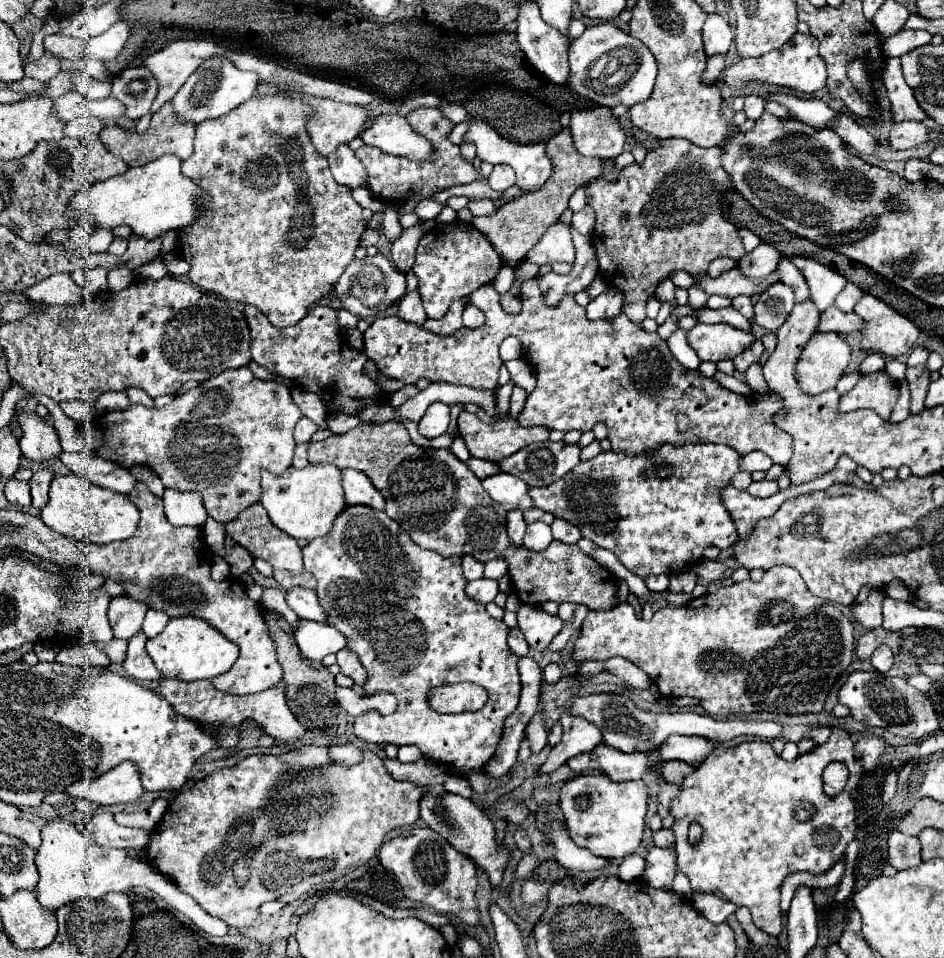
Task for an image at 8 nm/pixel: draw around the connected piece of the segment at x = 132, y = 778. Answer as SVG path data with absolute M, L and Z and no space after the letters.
M123 761L113 771L107 771L99 779L77 781L67 787L67 793L77 799L87 799L97 805L119 805L137 801L145 789L141 771L131 761Z

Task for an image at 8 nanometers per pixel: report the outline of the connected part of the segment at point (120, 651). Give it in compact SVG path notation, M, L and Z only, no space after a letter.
M113 637L109 643L101 643L101 641L97 641L97 639L85 639L85 641L97 645L99 649L103 649L105 655L111 659L111 663L123 663L125 651L127 651L127 641L115 639L115 637Z

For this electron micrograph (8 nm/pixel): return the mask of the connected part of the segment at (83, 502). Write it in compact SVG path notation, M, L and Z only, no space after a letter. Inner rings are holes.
M75 473L59 475L53 479L49 489L49 501L41 509L41 519L45 525L57 533L85 543L109 543L121 541L135 533L139 523L139 511L129 501L127 495L103 489L89 479L83 479Z

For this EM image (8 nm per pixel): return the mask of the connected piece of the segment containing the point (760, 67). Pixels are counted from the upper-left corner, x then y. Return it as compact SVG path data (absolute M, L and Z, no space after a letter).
M795 33L783 47L763 57L741 59L725 69L725 81L735 89L739 89L739 83L745 85L747 81L759 81L759 83L771 83L771 85L813 93L825 85L825 79L827 79L827 71L825 71L825 61L819 55L817 39L813 35L801 35L801 33Z

